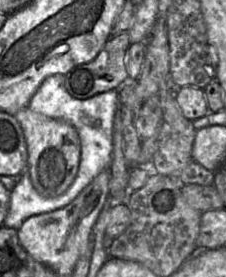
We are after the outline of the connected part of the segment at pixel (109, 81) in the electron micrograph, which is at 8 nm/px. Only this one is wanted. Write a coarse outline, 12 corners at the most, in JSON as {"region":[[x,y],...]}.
{"region":[[128,32],[65,74],[77,99],[118,90],[128,79]]}

